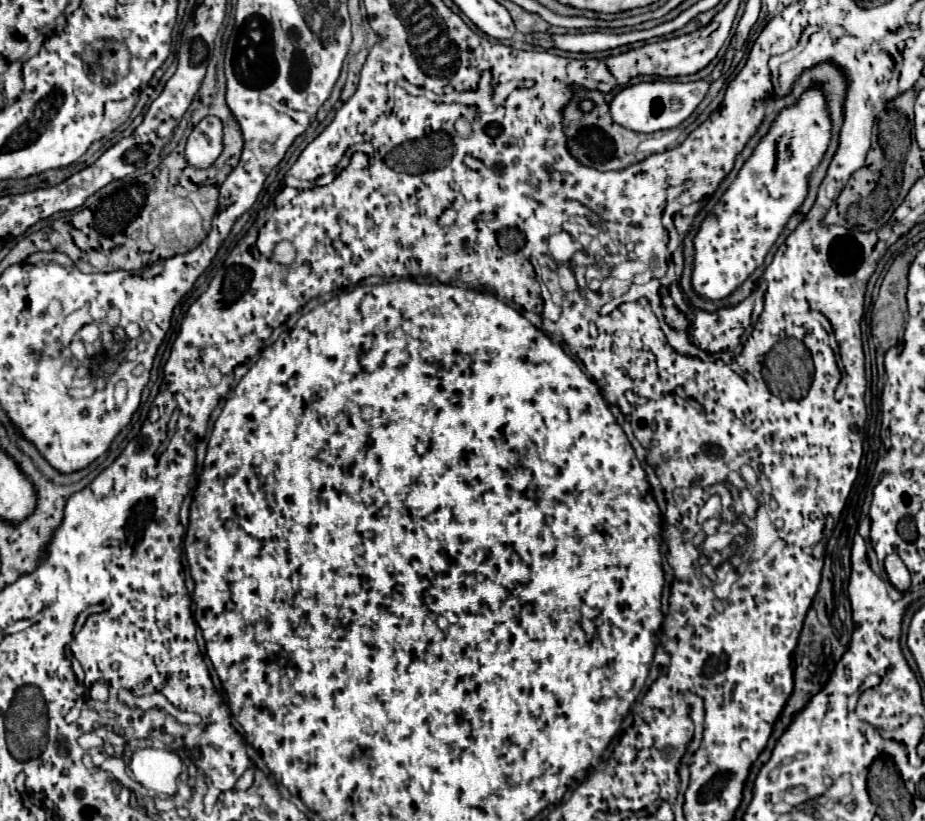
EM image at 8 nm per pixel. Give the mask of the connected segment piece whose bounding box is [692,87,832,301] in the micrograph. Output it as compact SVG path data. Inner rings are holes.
M820 87L806 89L792 107L784 107L772 121L768 133L758 141L752 155L744 161L732 185L722 193L712 213L700 223L694 235L694 269L692 269L692 289L696 295L718 301L730 297L752 273L762 265L766 253L776 243L784 231L788 219L802 207L808 195L808 179L812 171L822 163L824 153L830 145L832 119L826 107L826 97Z

